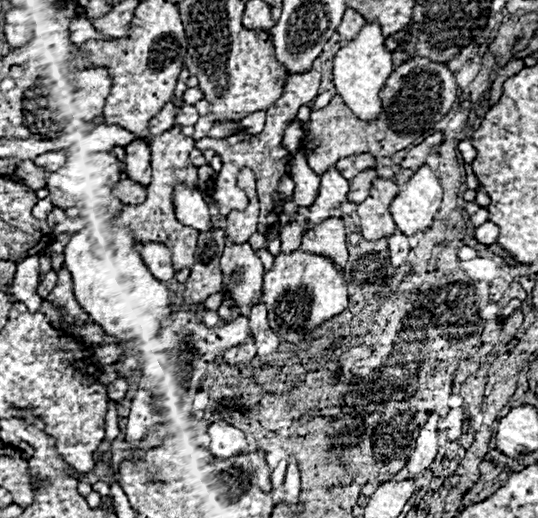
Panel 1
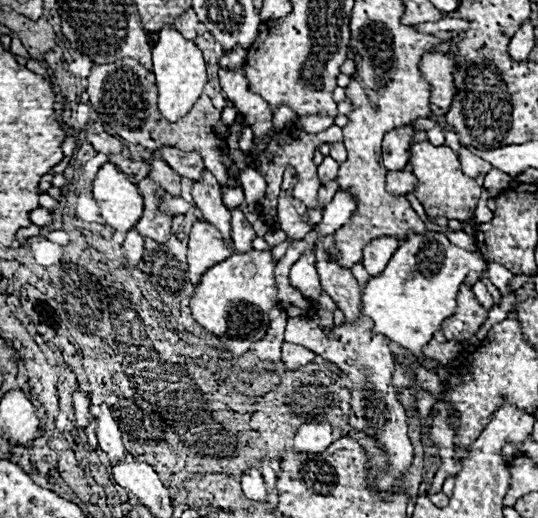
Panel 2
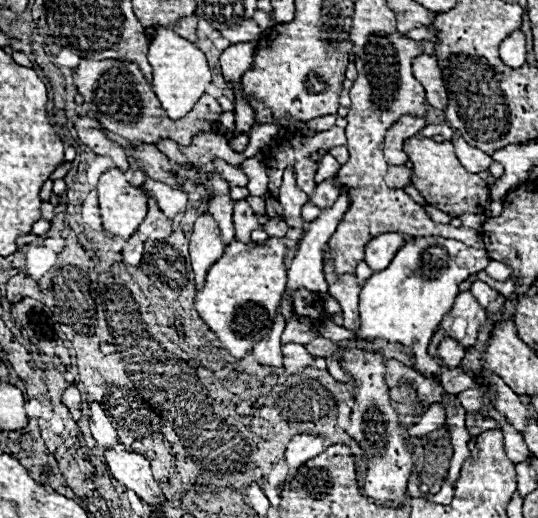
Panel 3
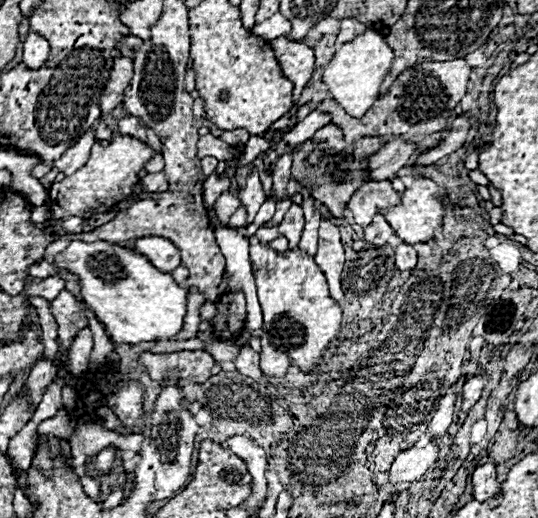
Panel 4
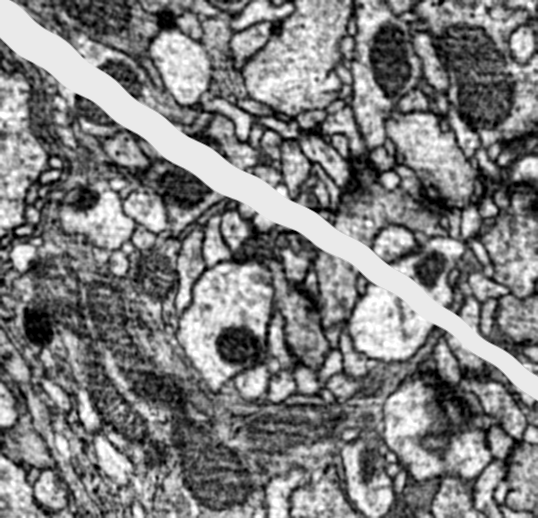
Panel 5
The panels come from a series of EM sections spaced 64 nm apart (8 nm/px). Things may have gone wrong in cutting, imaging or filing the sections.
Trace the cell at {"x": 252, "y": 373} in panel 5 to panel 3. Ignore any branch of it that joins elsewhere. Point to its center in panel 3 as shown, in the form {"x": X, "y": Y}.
{"x": 268, "y": 352}

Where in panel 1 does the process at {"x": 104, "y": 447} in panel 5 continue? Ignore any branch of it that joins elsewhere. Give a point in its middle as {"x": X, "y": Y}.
{"x": 386, "y": 504}

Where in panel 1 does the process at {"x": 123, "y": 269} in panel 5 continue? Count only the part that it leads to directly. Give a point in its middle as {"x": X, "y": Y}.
{"x": 398, "y": 248}

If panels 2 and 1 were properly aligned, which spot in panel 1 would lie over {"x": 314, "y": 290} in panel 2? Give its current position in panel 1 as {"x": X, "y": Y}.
{"x": 223, "y": 292}

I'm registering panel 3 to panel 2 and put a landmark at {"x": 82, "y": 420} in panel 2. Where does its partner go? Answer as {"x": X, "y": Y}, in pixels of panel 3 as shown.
{"x": 81, "y": 420}

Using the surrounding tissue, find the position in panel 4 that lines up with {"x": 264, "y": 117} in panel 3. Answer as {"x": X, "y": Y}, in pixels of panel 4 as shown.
{"x": 272, "y": 122}

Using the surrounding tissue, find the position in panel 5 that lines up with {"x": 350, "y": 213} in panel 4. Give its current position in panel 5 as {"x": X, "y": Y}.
{"x": 173, "y": 220}

